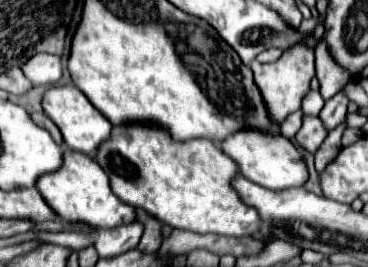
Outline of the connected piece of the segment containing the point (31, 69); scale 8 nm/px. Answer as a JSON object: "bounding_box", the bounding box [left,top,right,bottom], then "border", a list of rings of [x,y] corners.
{"bounding_box":[22,53,62,85],"border":[[[38,53],[22,65],[24,75],[34,85],[54,85],[62,79],[62,59],[50,53]]]}

